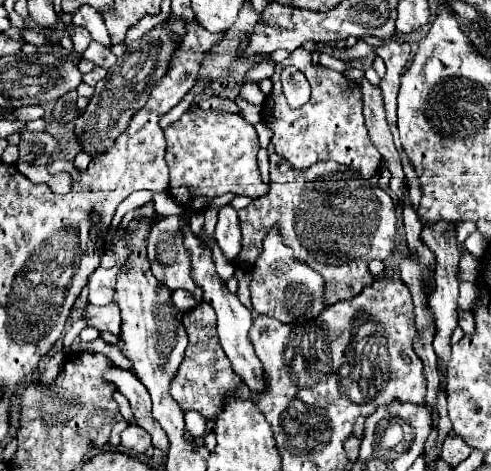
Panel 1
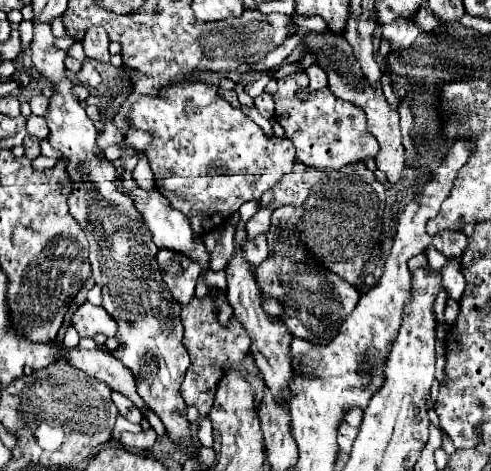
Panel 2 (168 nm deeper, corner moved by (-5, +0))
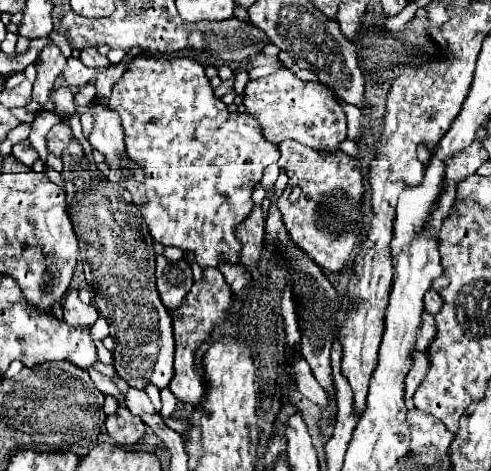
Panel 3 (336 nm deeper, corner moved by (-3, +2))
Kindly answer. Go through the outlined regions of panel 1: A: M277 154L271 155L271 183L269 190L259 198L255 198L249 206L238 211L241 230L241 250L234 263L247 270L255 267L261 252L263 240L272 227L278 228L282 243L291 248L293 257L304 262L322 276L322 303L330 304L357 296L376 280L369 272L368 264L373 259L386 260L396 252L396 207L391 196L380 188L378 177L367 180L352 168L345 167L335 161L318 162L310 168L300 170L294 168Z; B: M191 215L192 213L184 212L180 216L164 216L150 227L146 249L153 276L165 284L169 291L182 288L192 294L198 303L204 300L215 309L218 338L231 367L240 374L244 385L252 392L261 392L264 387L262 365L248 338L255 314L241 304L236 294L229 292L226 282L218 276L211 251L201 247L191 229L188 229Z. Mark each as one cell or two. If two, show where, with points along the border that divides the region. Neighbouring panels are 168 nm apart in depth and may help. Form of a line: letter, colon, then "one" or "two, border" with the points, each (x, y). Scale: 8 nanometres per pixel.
A: one
B: two, border (187, 228), (183, 232), (183, 242), (191, 257), (191, 277), (201, 288), (203, 299)

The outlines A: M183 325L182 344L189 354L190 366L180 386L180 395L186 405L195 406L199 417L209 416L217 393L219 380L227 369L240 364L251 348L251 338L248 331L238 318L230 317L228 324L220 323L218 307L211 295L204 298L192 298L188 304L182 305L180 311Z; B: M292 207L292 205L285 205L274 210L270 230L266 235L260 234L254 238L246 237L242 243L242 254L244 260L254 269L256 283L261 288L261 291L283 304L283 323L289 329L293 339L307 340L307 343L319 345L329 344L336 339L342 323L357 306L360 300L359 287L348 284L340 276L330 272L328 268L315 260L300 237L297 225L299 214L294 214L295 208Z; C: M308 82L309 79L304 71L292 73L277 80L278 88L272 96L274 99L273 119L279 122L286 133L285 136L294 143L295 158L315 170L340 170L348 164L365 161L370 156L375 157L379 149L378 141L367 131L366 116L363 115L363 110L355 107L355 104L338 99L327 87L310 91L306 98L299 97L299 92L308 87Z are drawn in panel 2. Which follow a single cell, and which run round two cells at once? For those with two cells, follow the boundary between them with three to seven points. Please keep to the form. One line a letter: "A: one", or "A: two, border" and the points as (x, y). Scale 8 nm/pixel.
A: one
B: two, border (266, 235), (268, 253), (255, 269)
C: one

